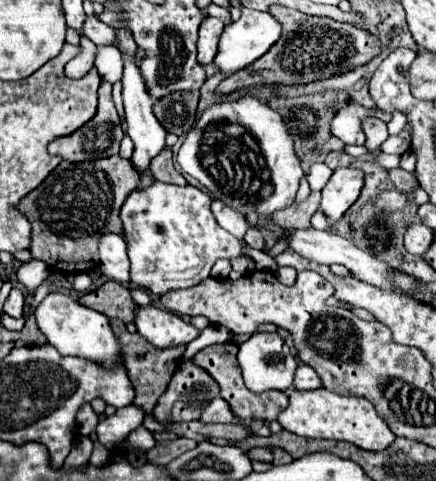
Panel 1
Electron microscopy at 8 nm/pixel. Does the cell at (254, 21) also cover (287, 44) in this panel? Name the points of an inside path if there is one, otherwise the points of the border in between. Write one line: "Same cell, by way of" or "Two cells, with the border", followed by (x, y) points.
Two cells, with the border (259, 58), (268, 52), (268, 49), (278, 41), (282, 34), (282, 26), (278, 23), (278, 20), (274, 19), (270, 12), (267, 12)

